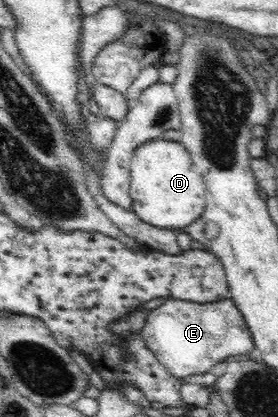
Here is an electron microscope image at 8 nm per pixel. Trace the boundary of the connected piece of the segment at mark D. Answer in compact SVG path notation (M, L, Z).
M150 140L140 144L131 159L130 197L133 211L141 221L164 230L192 225L205 207L205 183L202 171L192 162L182 142Z

